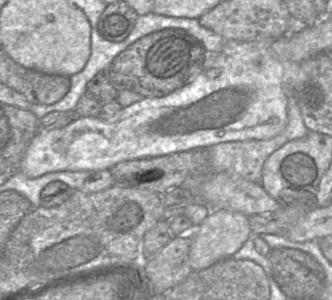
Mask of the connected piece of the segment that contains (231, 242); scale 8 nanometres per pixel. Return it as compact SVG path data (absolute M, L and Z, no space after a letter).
M211 210L206 219L189 233L192 237L189 265L193 271L206 269L215 263L231 258L253 235L248 217L237 211Z

